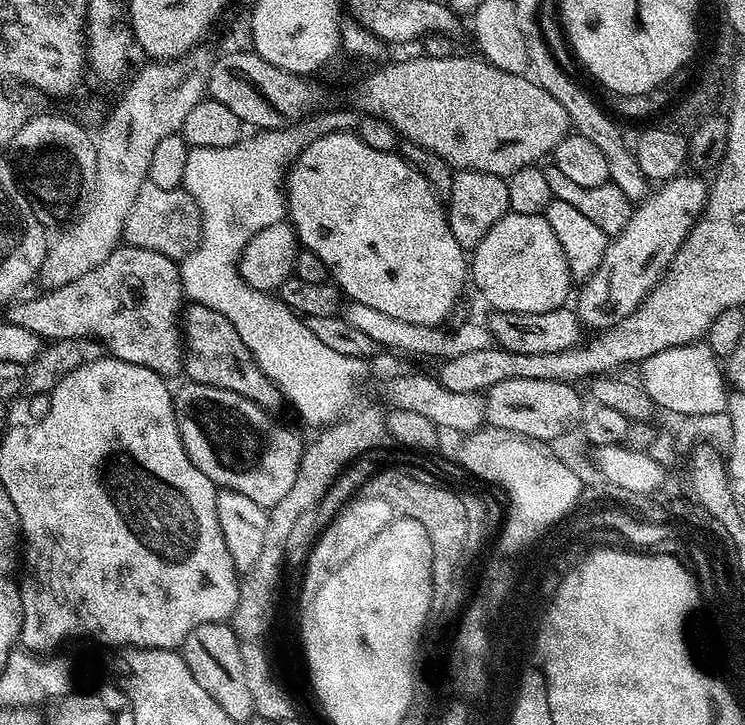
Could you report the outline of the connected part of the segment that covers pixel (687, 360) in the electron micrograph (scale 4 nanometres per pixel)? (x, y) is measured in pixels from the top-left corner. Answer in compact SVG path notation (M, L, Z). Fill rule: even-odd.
M693 342L681 347L670 347L650 358L641 361L642 378L640 384L655 407L660 407L676 414L675 416L725 413L728 406L728 386L726 376L719 360L704 342Z

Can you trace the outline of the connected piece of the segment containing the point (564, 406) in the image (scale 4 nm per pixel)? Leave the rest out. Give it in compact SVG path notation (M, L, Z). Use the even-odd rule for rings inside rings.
M510 378L486 390L486 420L502 430L516 431L531 441L547 442L565 435L564 431L582 416L580 396L571 384L542 382L542 378Z

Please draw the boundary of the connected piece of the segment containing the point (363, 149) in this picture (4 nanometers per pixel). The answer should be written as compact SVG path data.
M341 130L320 136L309 142L308 147L300 151L300 156L290 169L290 179L286 184L286 216L290 221L292 229L296 231L296 239L307 251L318 254L322 262L328 267L328 275L334 281L337 289L344 296L348 295L349 301L357 300L366 306L374 306L382 314L390 314L390 318L402 318L402 322L414 322L418 326L440 326L452 312L460 291L466 284L466 252L460 243L454 238L454 234L448 225L445 205L441 197L437 196L431 184L425 176L416 168L413 168L403 155L395 151L383 152L366 146L359 135L351 131Z

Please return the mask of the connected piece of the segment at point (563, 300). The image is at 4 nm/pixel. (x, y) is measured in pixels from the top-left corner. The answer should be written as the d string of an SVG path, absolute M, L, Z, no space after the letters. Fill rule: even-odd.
M513 211L499 220L471 253L470 280L484 295L489 309L526 314L565 307L569 303L568 291L574 287L566 254L562 254L558 237L554 235L554 230L550 230L547 215Z

